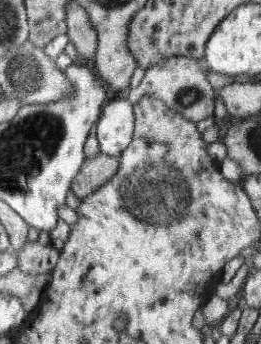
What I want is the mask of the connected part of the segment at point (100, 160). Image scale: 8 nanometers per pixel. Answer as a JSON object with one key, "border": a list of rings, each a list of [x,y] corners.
{"border":[[[101,152],[95,156],[86,157],[81,172],[75,177],[72,186],[73,193],[79,197],[79,200],[89,197],[118,173],[120,165],[118,157]]]}

